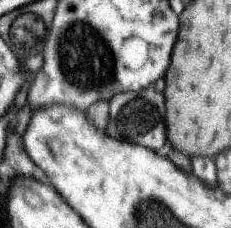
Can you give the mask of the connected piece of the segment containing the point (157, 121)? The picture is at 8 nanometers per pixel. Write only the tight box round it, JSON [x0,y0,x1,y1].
[107,86,169,156]

